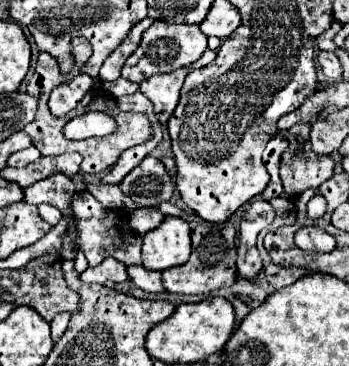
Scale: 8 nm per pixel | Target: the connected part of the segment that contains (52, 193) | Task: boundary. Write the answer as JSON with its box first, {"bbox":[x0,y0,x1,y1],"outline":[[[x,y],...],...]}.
{"bbox":[24,176,76,210],"outline":[[[50,176],[46,180],[38,180],[32,186],[24,188],[24,202],[40,206],[40,204],[52,204],[60,210],[64,210],[70,200],[72,194],[76,192],[76,184],[74,180],[70,180],[68,176]]]}

